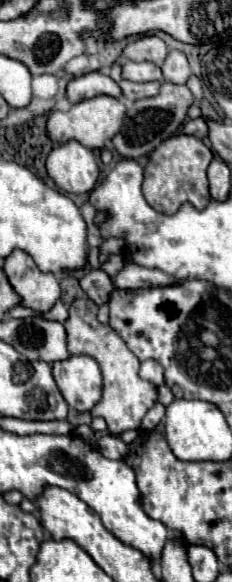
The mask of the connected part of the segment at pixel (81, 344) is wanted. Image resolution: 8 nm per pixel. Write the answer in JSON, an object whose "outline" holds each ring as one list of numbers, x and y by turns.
{"outline":[[76,299,70,305,70,317,64,323,68,331,68,351,70,355,88,355,96,359,100,365,100,371,104,375,104,393,100,403,90,411,92,417,102,417,108,425,108,431,112,435,120,435,128,429,138,429,142,417,154,407,156,403,156,387,148,381,142,381,138,375,140,361,132,351,128,351,126,343,112,331,112,327,102,325,96,319,98,307,90,299]]}

